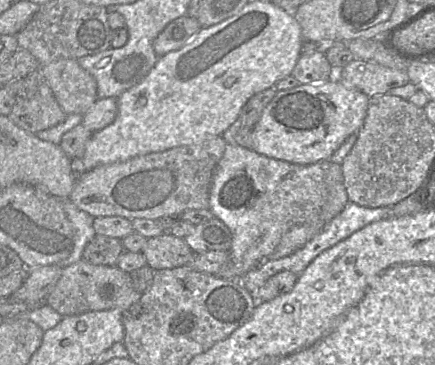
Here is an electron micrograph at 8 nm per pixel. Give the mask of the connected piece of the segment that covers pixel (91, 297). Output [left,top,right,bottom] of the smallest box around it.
[45,260,141,317]

